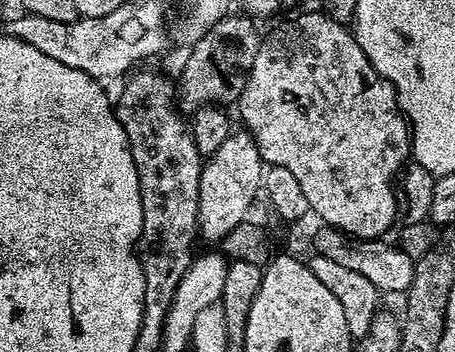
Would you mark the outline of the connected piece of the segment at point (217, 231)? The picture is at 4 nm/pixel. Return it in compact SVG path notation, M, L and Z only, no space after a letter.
M245 130L231 131L220 150L205 157L198 190L198 231L201 239L221 242L234 227L251 214L254 195L263 187L264 161L256 142Z

